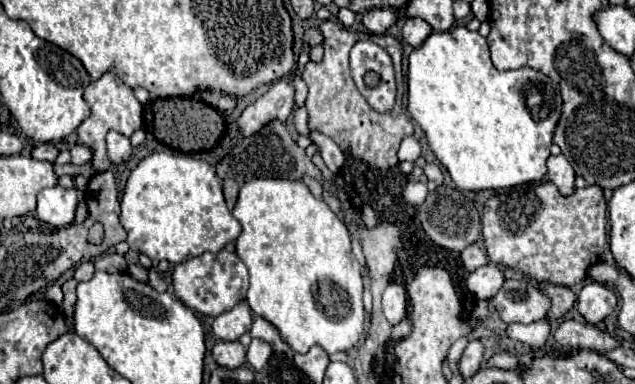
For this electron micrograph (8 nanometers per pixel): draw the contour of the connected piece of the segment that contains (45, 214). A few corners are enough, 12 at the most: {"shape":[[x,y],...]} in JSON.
{"shape":[[61,186],[37,196],[37,218],[67,226],[83,192]]}

